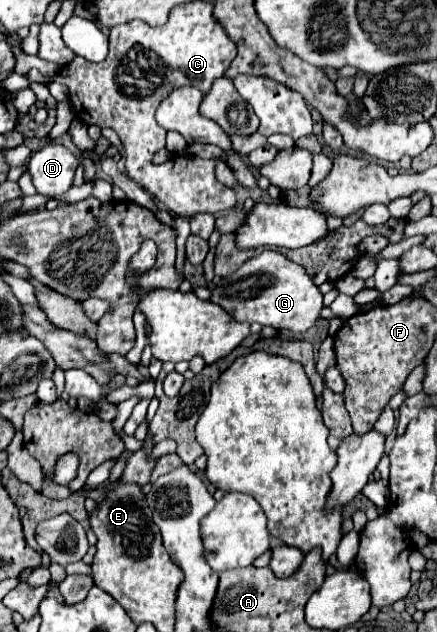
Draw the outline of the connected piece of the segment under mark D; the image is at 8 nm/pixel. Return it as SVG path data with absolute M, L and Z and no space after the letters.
M48 143L32 153L26 173L30 173L36 191L44 197L62 197L74 179L78 159L60 143Z

